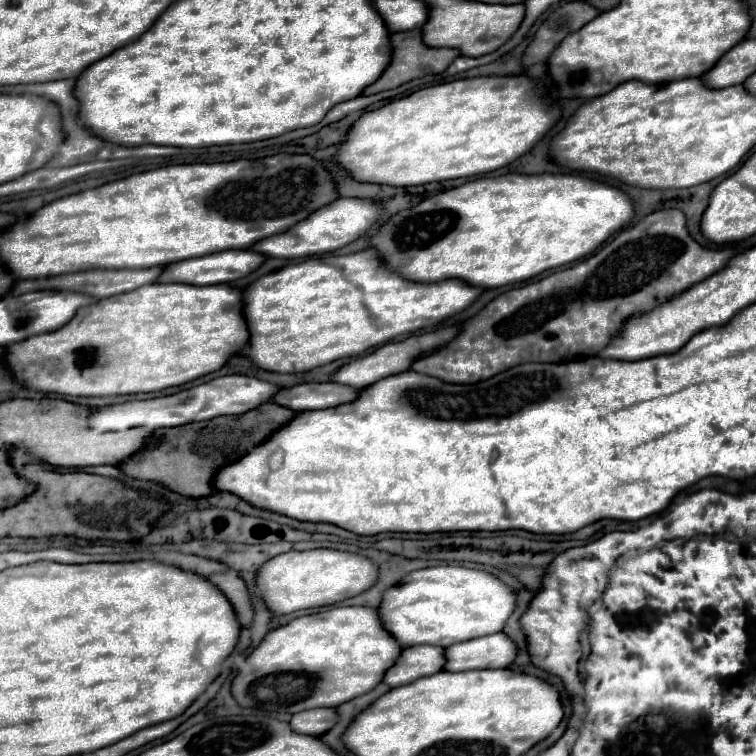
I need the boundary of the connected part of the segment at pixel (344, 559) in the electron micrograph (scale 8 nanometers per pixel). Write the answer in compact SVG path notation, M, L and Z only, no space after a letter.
M312 549L312 551L290 551L272 557L256 571L256 587L264 605L278 615L288 615L300 609L326 607L350 599L376 583L378 567L360 555L334 551L334 549Z

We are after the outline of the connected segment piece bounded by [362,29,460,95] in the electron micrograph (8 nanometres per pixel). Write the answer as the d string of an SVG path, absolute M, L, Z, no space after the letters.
M420 29L390 35L390 45L392 45L390 65L386 67L386 71L382 73L382 77L380 77L376 83L368 85L368 87L362 91L362 95L372 95L372 93L378 93L378 91L394 89L394 87L400 87L402 83L408 83L408 81L416 79L416 77L442 73L442 71L454 61L454 57L460 55L460 51L456 51L456 49L432 49L432 47L426 47L426 45L422 43L422 31L420 31Z

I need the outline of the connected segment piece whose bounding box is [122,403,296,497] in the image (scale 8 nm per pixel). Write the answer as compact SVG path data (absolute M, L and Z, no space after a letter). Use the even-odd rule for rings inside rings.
M266 403L264 407L258 407L256 411L248 411L244 415L228 415L210 421L190 423L184 427L172 427L164 431L162 437L150 441L142 453L136 453L132 459L128 459L128 463L124 463L122 469L136 479L158 481L168 489L188 497L208 497L216 491L212 483L222 467L242 459L256 445L262 445L272 433L288 425L294 419L294 415L296 413L288 407L282 407L278 403ZM148 449L150 449L150 463L148 463Z

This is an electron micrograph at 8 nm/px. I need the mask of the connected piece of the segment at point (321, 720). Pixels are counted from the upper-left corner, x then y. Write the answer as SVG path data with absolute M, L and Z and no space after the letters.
M312 709L312 711L300 711L292 715L290 727L296 733L302 735L322 735L328 729L332 729L336 723L336 711L334 709Z

